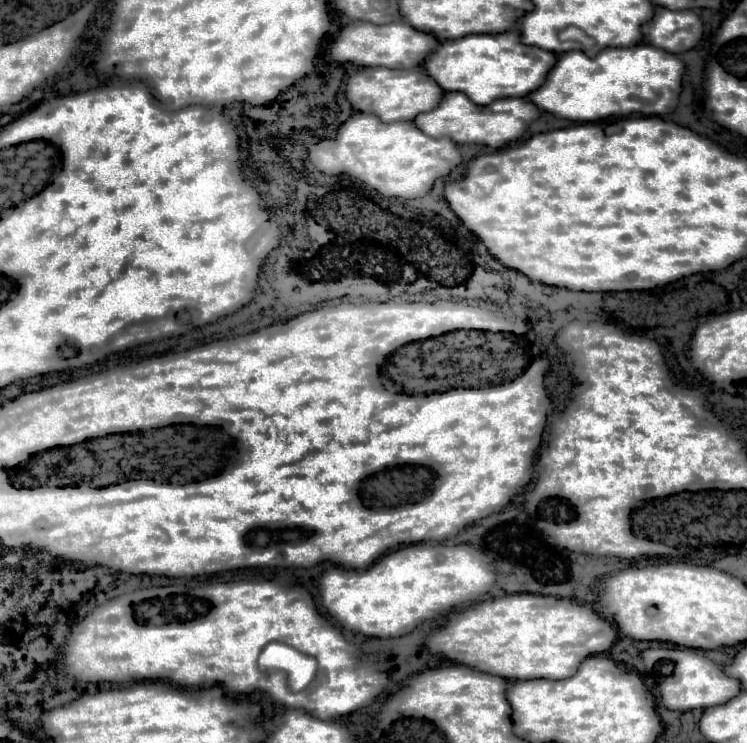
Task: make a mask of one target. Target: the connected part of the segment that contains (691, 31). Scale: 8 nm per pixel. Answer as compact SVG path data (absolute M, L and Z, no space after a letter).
M656 9L650 23L642 27L644 41L672 53L684 53L694 49L704 35L704 25L694 11L670 11Z

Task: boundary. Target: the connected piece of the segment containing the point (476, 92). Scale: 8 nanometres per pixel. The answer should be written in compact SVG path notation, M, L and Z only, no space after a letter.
M512 29L500 35L466 35L462 39L444 41L424 63L426 73L436 79L436 83L444 91L464 91L474 103L492 103L494 99L504 97L526 97L536 87L540 87L548 75L548 71L556 63L556 53L540 49L540 47L528 47L520 41L520 31Z

